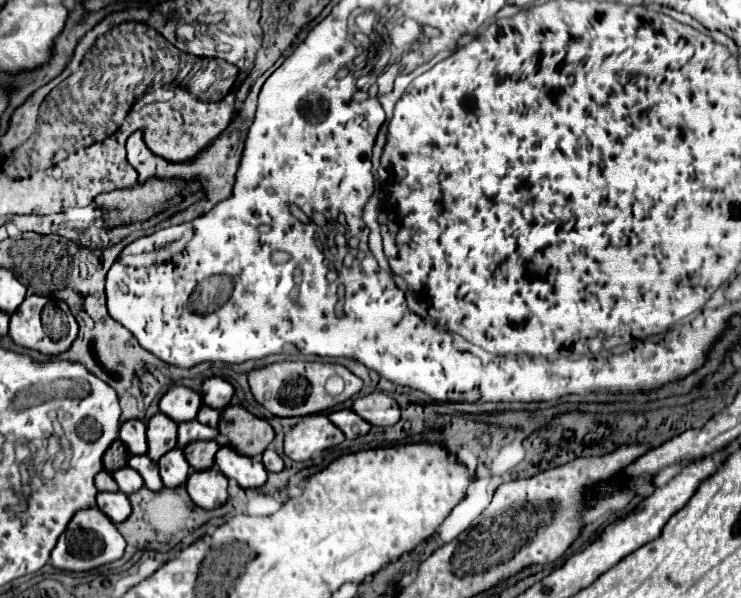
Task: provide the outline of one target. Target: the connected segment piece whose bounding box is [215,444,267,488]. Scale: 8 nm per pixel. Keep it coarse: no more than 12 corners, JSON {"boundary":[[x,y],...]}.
{"boundary":[[221,446],[215,462],[241,488],[267,482],[261,462]]}

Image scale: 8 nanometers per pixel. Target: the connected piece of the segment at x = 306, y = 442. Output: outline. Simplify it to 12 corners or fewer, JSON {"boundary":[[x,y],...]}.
{"boundary":[[325,414],[305,416],[285,436],[285,454],[305,462],[335,448],[343,432]]}

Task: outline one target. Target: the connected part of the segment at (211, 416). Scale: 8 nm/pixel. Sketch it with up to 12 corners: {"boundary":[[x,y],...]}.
{"boundary":[[201,406],[197,420],[211,428],[219,426],[221,414]]}

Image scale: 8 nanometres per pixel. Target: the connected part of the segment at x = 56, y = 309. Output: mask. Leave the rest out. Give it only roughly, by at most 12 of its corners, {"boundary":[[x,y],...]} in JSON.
{"boundary":[[27,296],[9,336],[27,350],[59,356],[79,324],[69,308]]}

